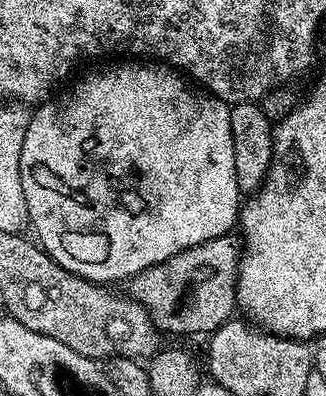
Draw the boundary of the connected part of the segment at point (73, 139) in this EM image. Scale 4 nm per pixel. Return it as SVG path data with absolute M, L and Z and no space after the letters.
M158 62L130 63L134 64L114 64L80 81L63 100L50 98L37 105L28 122L24 146L20 150L20 186L24 190L28 224L31 229L34 227L33 235L37 243L56 263L64 266L64 270L103 286L113 285L113 280L129 281L131 276L148 270L148 266L156 266L164 262L164 258L180 254L180 250L225 236L231 231L230 227L233 224L235 227L240 220L240 193L236 182L236 158L232 150L231 105L218 96L199 90L185 75L169 66Z

